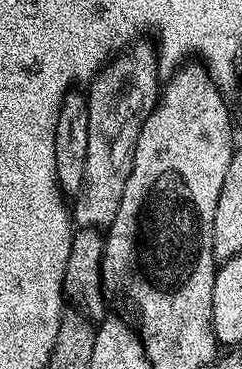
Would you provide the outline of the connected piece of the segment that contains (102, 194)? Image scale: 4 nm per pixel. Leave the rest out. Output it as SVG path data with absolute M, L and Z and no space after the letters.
M136 41L118 52L90 80L86 88L89 109L89 153L85 153L85 181L77 192L75 219L79 227L106 229L111 226L121 197L125 194L125 181L133 169L137 137L141 125L153 113L161 94L161 68L158 50L150 42Z

